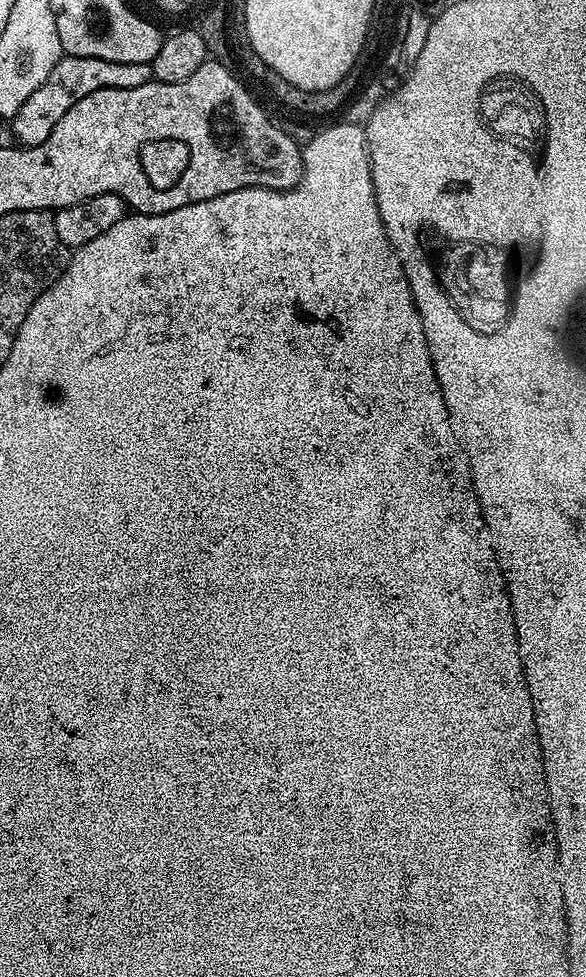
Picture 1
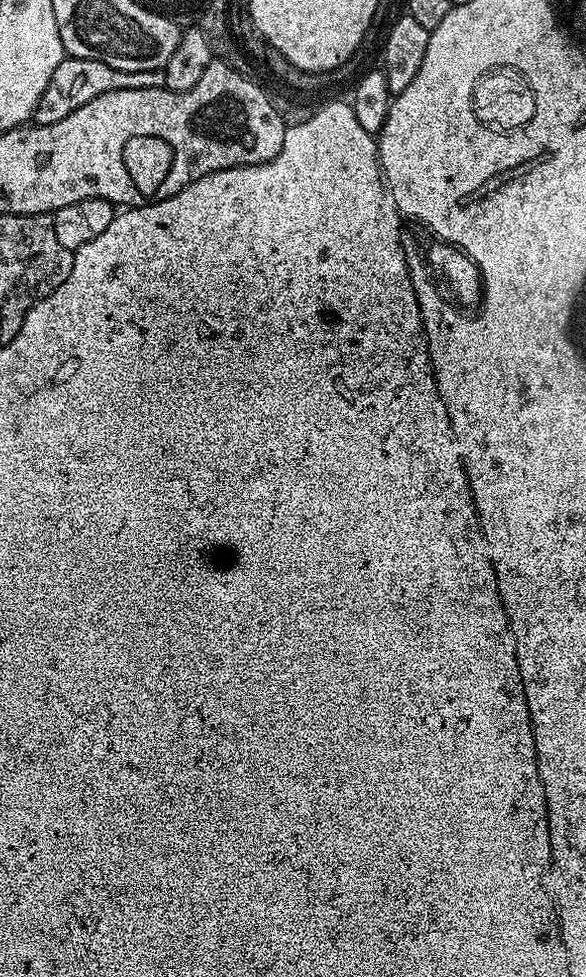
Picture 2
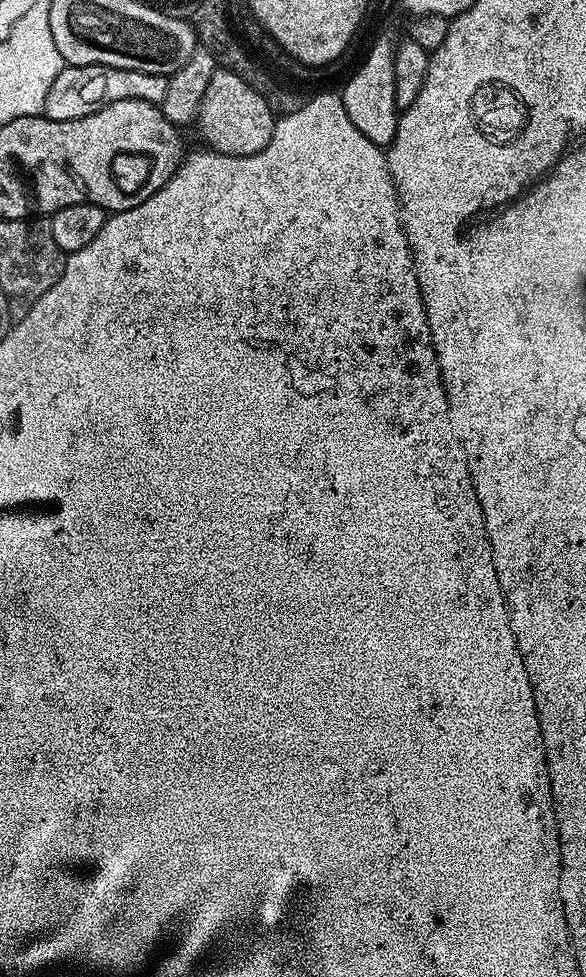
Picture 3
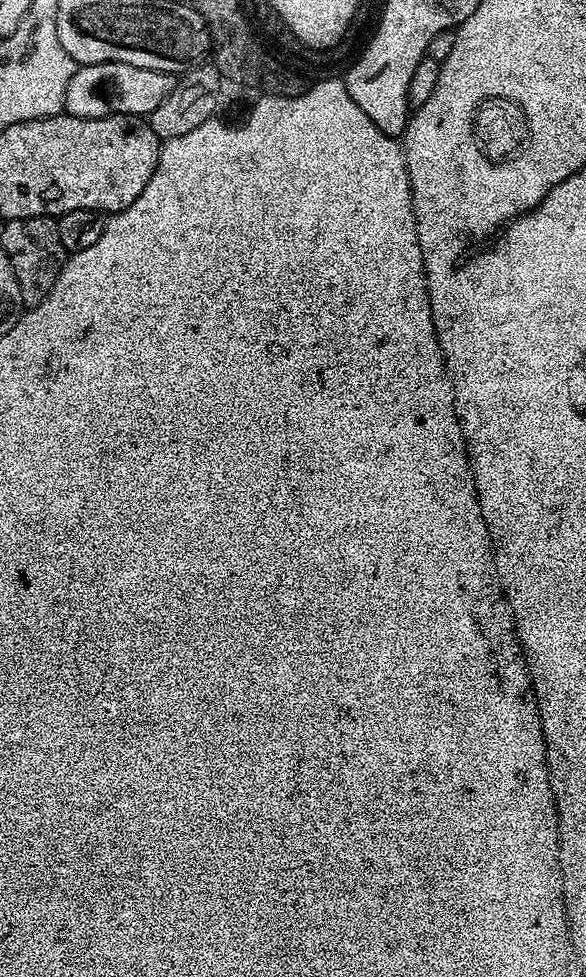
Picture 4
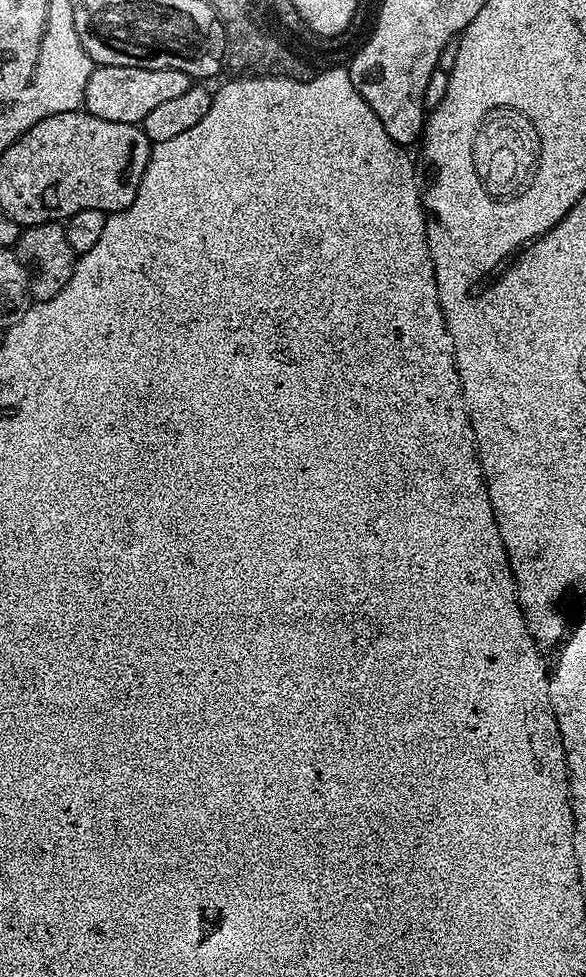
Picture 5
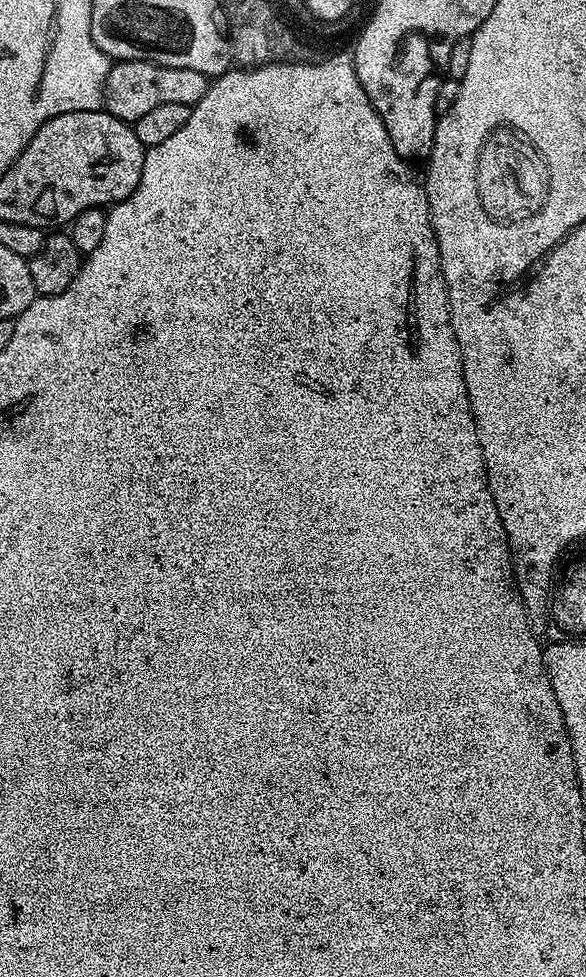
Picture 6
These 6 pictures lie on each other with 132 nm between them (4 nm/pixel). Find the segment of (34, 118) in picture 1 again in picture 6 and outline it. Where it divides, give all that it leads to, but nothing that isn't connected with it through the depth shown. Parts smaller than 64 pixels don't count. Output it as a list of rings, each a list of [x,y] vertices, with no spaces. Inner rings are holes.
[[[117,60],[108,69],[108,78],[104,87],[104,108],[114,118],[125,122],[135,122],[147,114],[149,110],[155,110],[158,106],[166,106],[176,103],[177,106],[191,108],[206,94],[210,80],[209,77],[198,74],[198,70],[182,70],[178,66],[162,66],[152,64],[149,60]]]

